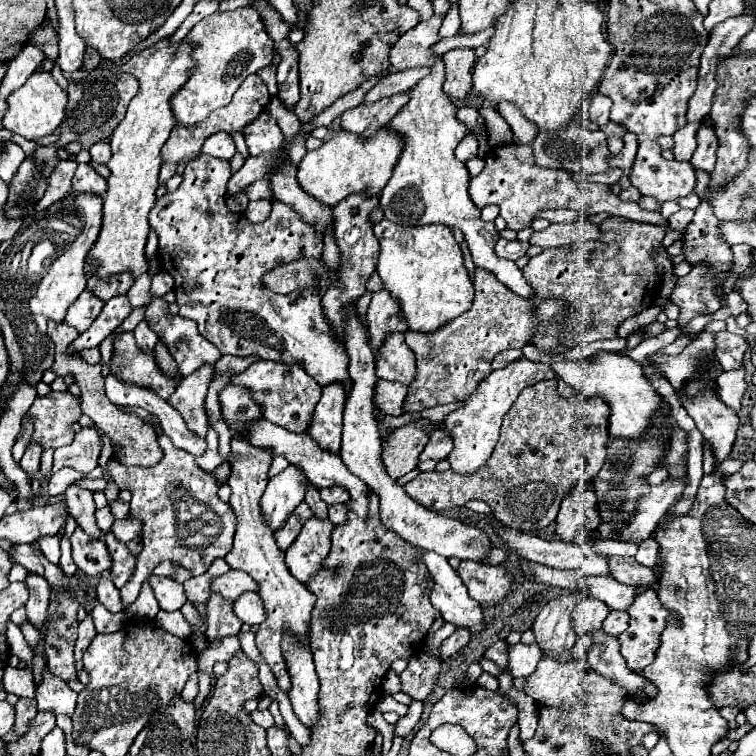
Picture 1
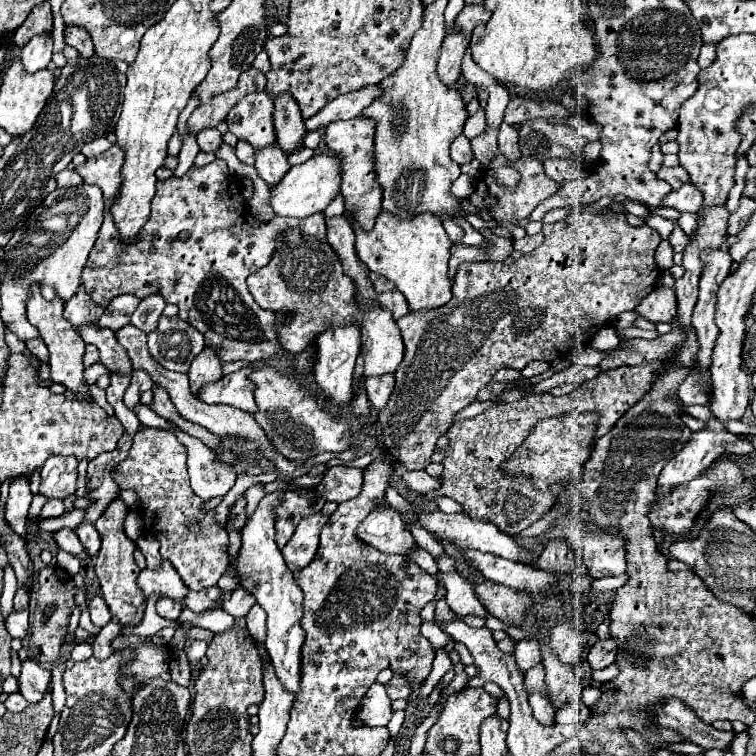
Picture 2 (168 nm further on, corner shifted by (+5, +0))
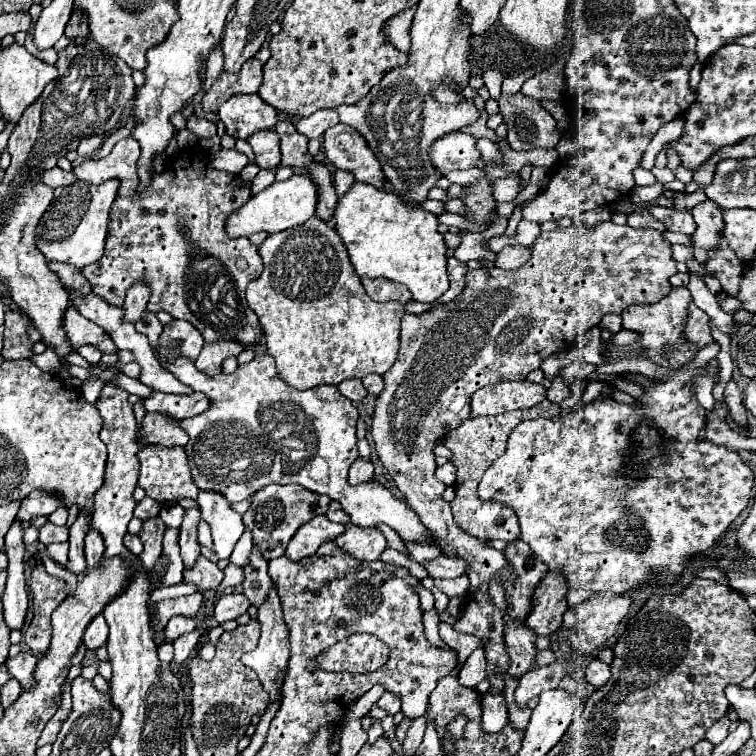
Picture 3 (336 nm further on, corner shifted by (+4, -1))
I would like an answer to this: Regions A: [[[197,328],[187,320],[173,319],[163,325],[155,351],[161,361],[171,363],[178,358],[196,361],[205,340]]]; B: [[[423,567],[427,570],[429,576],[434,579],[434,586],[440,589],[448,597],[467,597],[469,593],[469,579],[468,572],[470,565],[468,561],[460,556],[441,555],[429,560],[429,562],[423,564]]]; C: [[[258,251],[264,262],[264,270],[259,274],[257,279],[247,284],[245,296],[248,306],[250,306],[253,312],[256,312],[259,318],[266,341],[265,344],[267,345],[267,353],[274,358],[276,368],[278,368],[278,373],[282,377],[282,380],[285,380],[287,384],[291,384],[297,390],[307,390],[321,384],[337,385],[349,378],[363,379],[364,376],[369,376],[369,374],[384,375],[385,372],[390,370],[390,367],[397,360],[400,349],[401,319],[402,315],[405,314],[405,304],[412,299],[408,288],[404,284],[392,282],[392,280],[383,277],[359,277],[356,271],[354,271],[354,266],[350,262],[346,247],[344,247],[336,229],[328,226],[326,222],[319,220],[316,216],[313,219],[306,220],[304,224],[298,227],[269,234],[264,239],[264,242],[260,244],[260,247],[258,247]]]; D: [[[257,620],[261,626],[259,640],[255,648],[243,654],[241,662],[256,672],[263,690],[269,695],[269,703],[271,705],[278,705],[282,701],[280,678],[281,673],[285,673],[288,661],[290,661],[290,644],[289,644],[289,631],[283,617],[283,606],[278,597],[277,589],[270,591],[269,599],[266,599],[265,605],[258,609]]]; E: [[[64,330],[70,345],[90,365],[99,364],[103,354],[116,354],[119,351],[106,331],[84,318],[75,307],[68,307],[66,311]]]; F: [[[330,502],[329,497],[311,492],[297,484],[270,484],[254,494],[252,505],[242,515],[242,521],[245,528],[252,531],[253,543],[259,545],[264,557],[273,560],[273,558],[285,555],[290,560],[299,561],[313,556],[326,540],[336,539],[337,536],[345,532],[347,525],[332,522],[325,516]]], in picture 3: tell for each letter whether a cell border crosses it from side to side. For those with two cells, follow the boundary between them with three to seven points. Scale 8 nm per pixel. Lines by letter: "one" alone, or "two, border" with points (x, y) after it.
A: one
B: two, border (466, 575), (450, 578), (434, 579)
C: two, border (361, 277), (361, 284), (365, 291), (375, 301), (394, 300), (404, 305)
D: one
E: two, border (75, 349), (81, 345), (88, 344), (93, 345), (102, 354)
F: two, border (324, 515), (316, 515), (304, 523), (289, 539), (285, 547), (285, 554)

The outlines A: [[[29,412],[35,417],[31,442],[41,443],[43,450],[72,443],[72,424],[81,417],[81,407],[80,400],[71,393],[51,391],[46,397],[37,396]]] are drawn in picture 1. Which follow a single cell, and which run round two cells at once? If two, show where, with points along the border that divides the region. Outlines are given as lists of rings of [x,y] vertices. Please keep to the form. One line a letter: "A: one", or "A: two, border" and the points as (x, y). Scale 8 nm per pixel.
A: one

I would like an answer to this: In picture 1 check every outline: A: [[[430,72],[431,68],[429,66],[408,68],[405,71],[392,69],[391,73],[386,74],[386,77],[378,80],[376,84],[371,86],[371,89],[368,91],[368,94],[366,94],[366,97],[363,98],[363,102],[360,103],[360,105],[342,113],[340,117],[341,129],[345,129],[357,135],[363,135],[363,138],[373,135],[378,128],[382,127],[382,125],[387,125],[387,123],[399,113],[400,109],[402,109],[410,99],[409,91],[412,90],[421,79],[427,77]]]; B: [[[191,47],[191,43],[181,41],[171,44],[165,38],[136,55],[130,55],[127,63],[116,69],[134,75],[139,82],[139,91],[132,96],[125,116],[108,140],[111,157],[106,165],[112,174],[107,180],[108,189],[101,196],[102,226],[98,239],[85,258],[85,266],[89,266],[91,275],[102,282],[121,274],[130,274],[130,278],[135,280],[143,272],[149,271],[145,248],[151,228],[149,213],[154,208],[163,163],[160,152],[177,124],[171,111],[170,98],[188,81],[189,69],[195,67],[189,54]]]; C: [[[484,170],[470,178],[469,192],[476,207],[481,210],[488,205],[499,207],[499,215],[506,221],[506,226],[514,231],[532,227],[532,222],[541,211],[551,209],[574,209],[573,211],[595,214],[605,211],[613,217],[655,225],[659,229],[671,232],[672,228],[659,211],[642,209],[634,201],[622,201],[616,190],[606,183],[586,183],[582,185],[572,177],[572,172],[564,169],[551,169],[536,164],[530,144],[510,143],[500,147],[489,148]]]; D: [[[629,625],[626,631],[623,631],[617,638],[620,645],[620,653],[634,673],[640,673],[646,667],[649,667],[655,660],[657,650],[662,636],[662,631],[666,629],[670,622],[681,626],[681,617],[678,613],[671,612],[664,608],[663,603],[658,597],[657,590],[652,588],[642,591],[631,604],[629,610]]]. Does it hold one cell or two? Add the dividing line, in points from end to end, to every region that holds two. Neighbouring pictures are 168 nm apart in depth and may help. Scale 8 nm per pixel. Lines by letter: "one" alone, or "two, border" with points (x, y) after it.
A: two, border (408, 91), (395, 92), (389, 96), (363, 102)
B: one
C: one
D: one

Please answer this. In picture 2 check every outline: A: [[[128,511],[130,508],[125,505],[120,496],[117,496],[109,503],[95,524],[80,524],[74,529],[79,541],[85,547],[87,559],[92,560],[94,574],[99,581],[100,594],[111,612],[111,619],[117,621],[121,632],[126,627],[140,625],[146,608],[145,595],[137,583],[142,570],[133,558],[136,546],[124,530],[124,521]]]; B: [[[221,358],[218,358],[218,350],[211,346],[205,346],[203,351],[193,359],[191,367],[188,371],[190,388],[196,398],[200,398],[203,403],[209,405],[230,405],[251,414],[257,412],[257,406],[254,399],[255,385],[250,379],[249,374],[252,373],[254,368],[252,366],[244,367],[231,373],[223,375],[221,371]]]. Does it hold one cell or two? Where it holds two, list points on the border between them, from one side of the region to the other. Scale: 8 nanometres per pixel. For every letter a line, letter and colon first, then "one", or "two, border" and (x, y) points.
A: two, border (95, 524), (94, 526), (100, 538), (100, 545), (98, 553), (92, 560)
B: two, border (224, 376), (216, 381), (206, 383), (196, 395)

